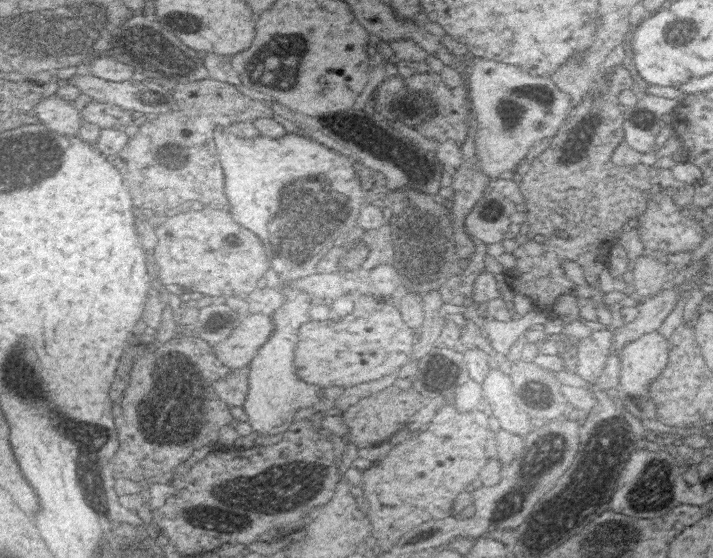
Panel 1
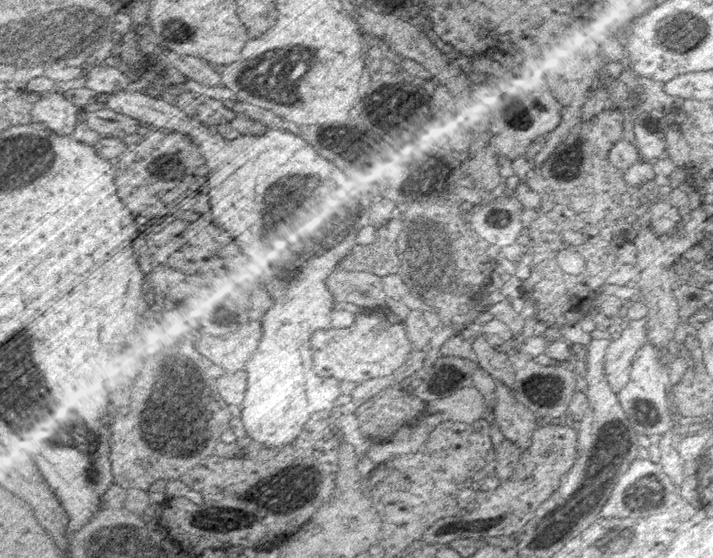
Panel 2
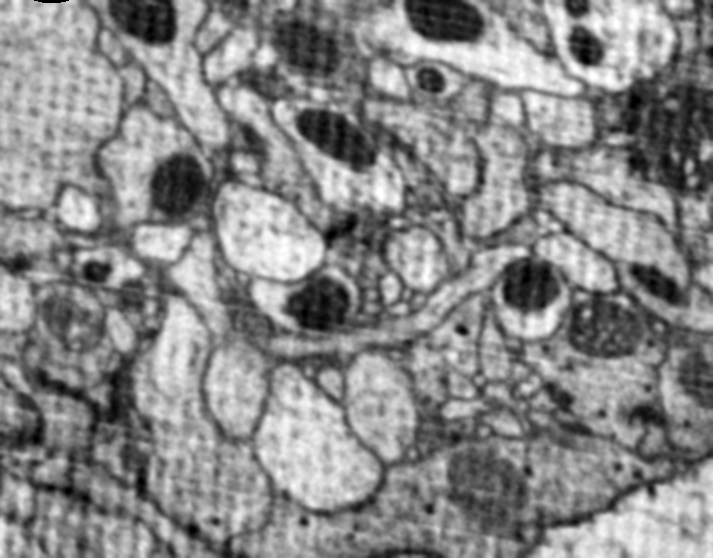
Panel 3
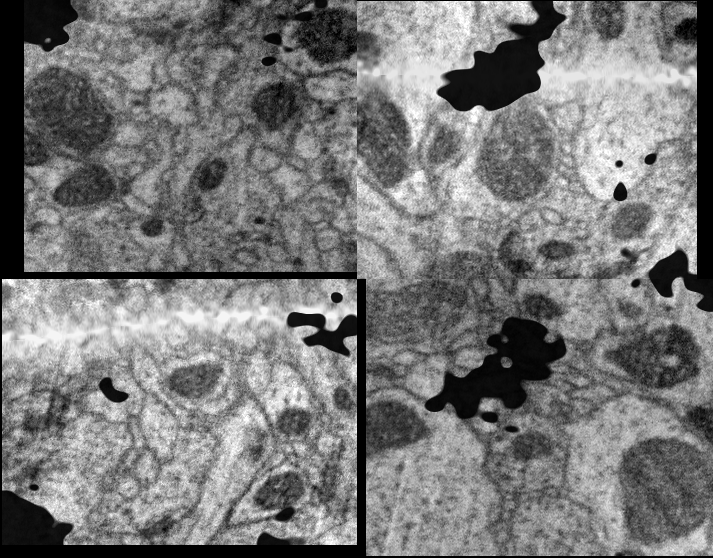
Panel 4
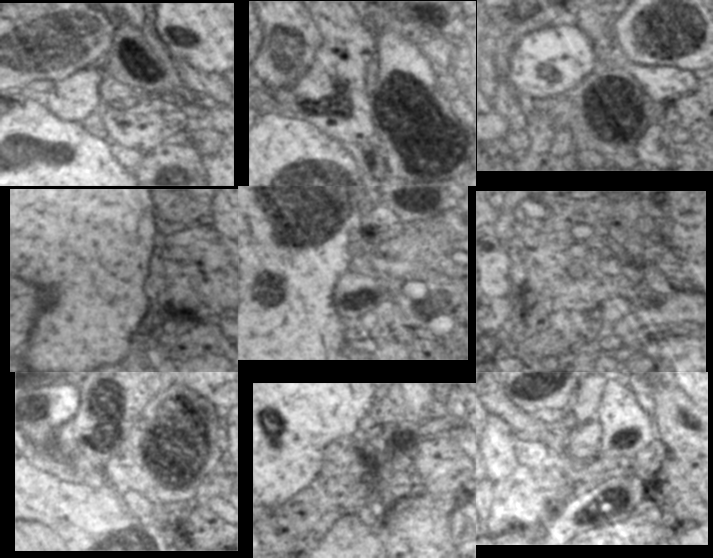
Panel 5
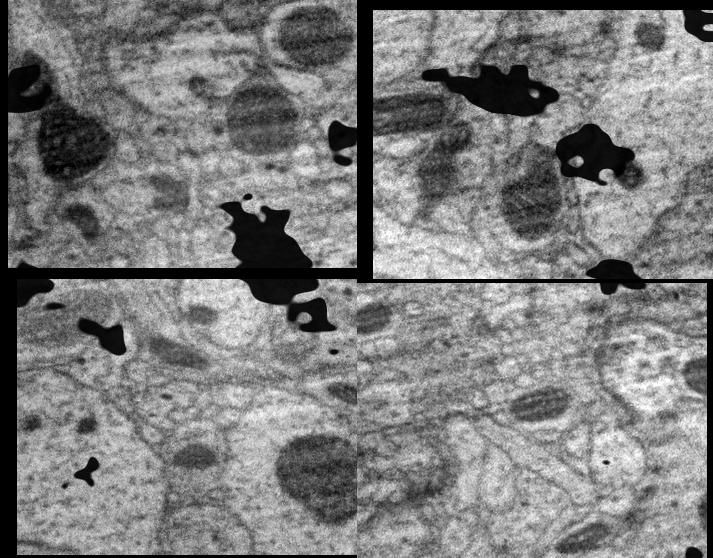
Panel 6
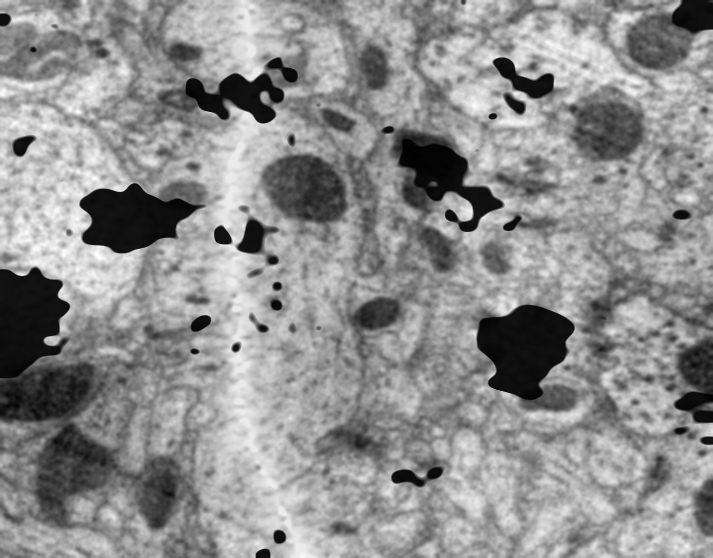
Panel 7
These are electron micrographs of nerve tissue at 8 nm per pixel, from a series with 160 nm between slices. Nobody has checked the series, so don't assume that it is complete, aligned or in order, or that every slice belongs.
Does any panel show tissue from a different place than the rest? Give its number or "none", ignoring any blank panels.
3

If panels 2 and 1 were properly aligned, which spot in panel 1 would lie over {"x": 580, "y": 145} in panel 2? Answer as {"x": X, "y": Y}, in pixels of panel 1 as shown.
{"x": 574, "y": 150}

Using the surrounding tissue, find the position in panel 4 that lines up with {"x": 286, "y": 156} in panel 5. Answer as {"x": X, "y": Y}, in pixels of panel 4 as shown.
{"x": 632, "y": 432}

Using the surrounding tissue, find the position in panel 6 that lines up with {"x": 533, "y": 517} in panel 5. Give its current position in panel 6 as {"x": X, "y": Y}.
{"x": 532, "y": 534}

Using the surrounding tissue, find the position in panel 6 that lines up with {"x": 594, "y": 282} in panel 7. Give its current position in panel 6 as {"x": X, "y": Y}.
{"x": 588, "y": 293}

